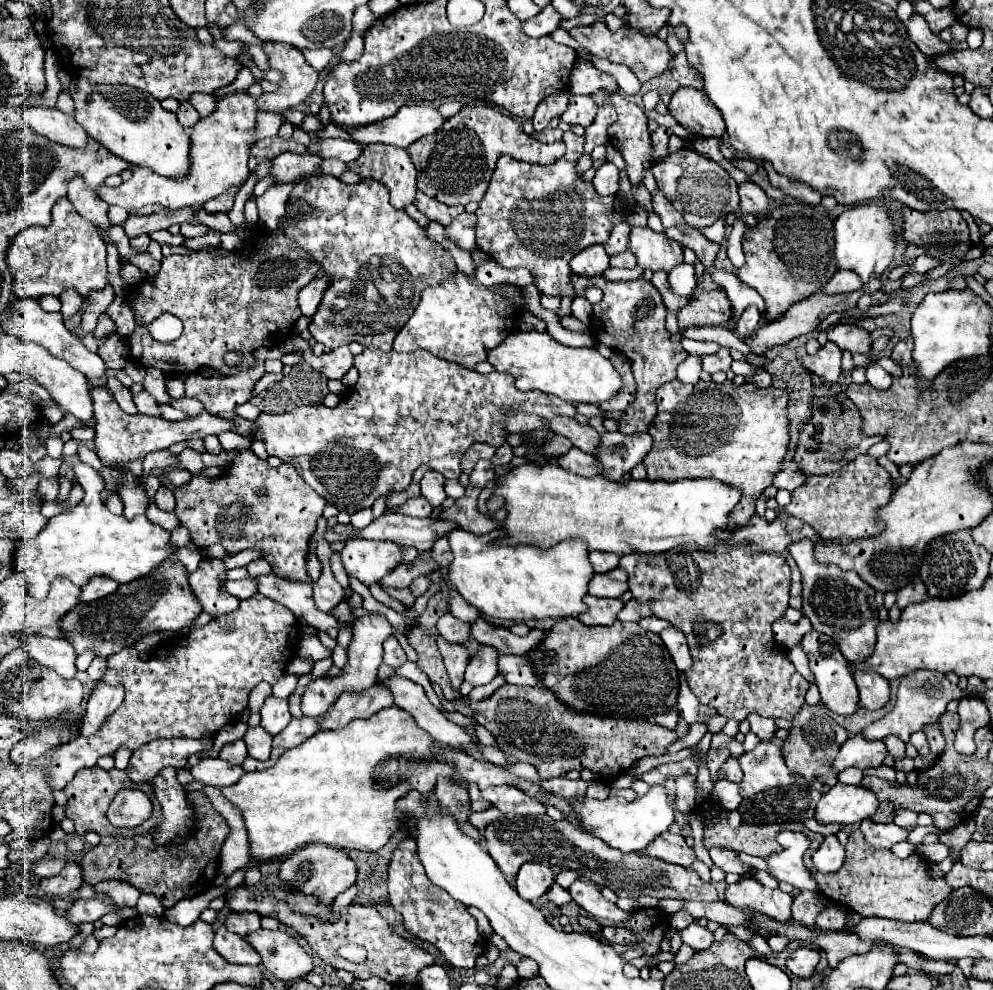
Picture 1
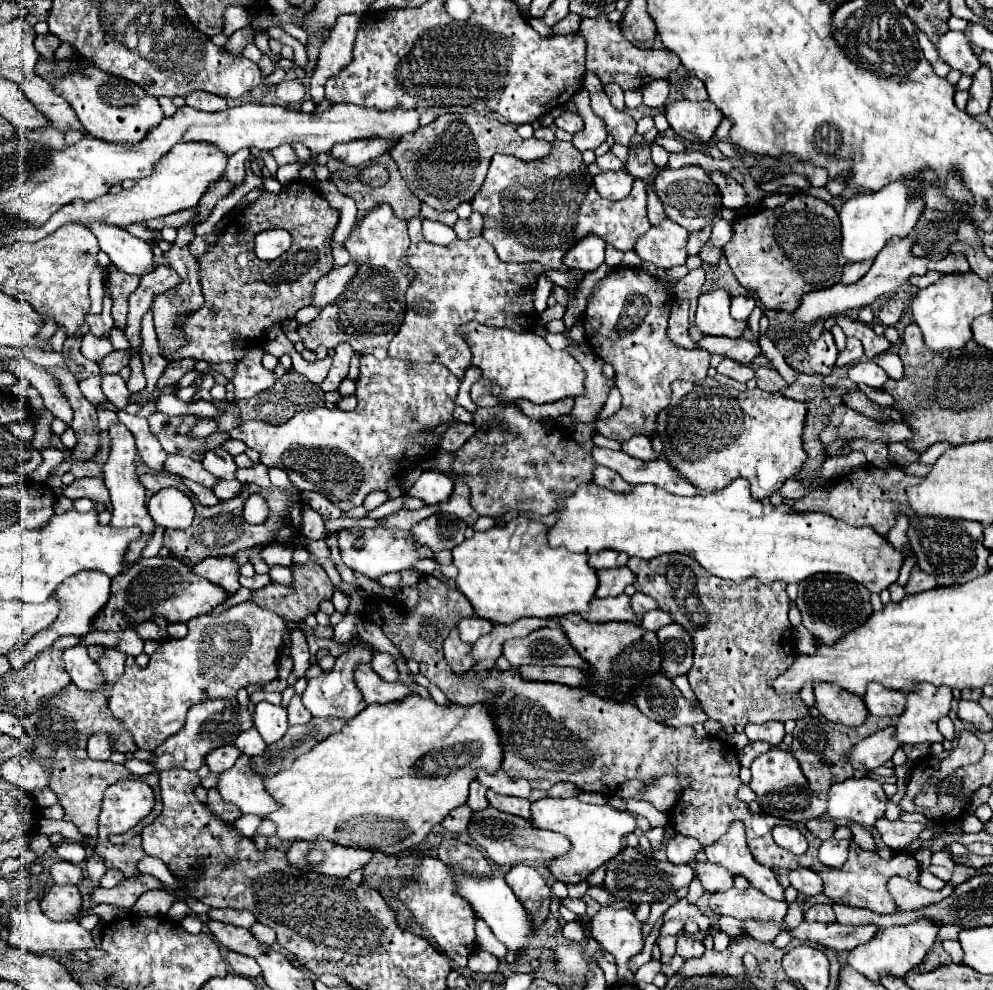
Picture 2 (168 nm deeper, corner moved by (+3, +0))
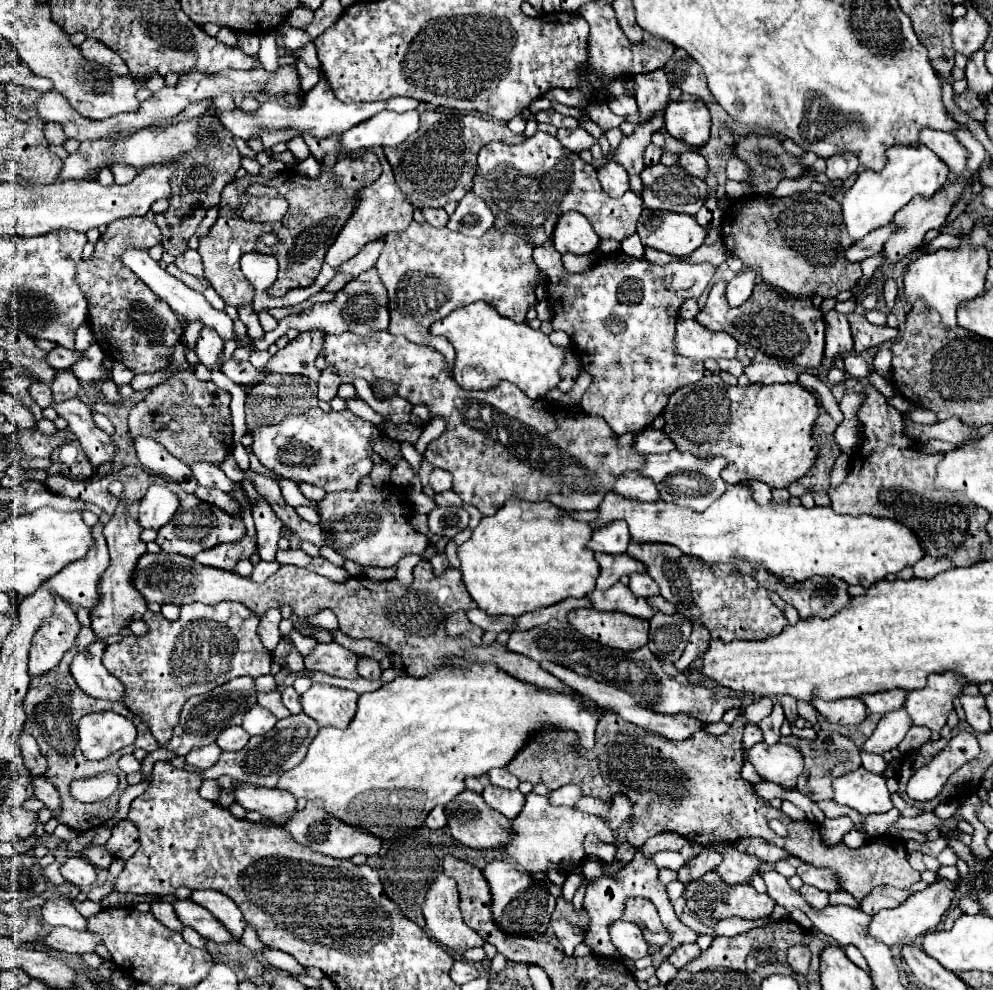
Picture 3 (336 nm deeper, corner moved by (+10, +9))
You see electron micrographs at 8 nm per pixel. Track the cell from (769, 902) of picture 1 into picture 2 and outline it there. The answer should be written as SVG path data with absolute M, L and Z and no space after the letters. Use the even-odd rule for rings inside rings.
M749 887L745 891L739 889L727 889L711 893L709 897L709 909L717 915L731 915L735 919L747 921L777 921L781 923L787 913L785 901L771 901L765 893L759 893L759 889Z

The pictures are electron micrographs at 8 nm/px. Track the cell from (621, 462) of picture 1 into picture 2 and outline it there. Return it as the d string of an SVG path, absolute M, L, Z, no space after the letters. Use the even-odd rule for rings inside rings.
M631 437L631 441L623 443L623 451L627 455L643 459L643 461L655 461L659 457L651 447L651 439L649 437Z

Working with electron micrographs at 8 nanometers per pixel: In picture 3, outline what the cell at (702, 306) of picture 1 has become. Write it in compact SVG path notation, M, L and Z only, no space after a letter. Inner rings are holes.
M716 282L710 292L704 308L698 312L696 320L712 332L728 332L740 344L754 344L766 356L780 360L792 360L800 368L818 368L824 358L824 318L820 308L812 306L810 298L784 298L766 284L756 284L752 296L746 304L732 308L724 298L726 284Z

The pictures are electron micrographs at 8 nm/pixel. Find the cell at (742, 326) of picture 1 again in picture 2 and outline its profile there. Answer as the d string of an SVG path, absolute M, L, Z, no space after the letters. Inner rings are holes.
M735 295L731 301L731 317L739 321L747 321L751 311L755 309L755 299L753 295Z

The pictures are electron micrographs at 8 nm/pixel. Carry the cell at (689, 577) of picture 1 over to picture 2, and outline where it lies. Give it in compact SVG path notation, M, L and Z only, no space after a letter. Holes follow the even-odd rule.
M667 555L667 557L657 557L655 561L629 559L627 567L637 575L635 589L641 591L641 593L647 593L649 597L653 597L653 599L659 603L659 609L671 613L673 621L679 623L679 625L683 625L683 627L687 629L687 633L693 637L693 643L695 643L695 659L693 659L693 667L691 667L691 671L687 673L687 677L689 677L689 683L691 683L691 689L693 689L697 701L701 703L703 711L705 711L711 719L715 719L715 721L719 721L719 723L723 723L723 725L727 725L727 727L735 727L735 725L747 725L747 723L757 723L757 725L761 725L761 723L765 723L765 721L769 721L769 719L775 719L775 721L781 721L781 723L783 723L783 721L789 721L789 719L795 719L795 721L797 721L797 719L809 715L809 709L805 707L805 703L801 701L801 697L799 697L797 693L795 693L795 695L793 695L793 693L777 695L777 693L769 687L769 681L775 679L777 675L781 675L781 673L791 665L791 661L793 661L793 627L789 625L789 619L787 619L789 597L787 597L787 593L785 593L781 581L777 581L777 583L771 585L771 587L765 587L765 585L759 585L757 581L745 581L743 585L735 585L733 581L723 581L723 579L719 579L719 577L707 577L707 579L703 579L703 577L697 577L695 567L691 565L691 561L689 561L689 565L675 563L675 557L671 559L669 555Z

